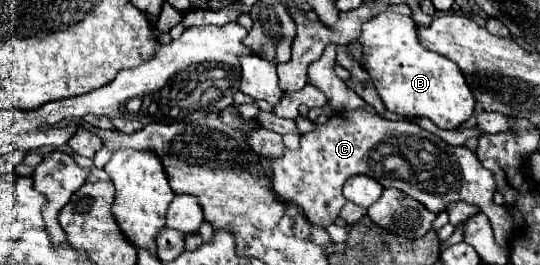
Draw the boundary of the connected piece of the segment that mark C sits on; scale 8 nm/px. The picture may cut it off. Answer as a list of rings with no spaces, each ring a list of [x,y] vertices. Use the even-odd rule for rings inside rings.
[[[360,108],[352,110],[352,112],[338,112],[332,118],[328,118],[322,126],[316,126],[314,132],[304,134],[300,138],[300,150],[288,152],[284,158],[272,160],[272,172],[274,172],[274,178],[272,178],[274,192],[278,196],[282,196],[284,200],[292,200],[294,204],[298,204],[304,210],[306,218],[316,226],[330,226],[338,218],[342,206],[346,204],[346,198],[342,194],[344,182],[354,174],[368,174],[368,176],[376,178],[384,188],[396,188],[398,186],[400,192],[422,202],[434,214],[446,210],[448,204],[458,202],[458,200],[464,200],[468,204],[476,204],[490,218],[496,242],[504,248],[508,246],[508,236],[512,232],[512,216],[506,212],[504,206],[496,206],[492,202],[492,196],[496,192],[494,190],[494,176],[490,176],[490,172],[486,172],[486,168],[482,168],[482,164],[478,164],[478,158],[474,156],[472,150],[468,150],[466,146],[450,146],[442,138],[422,130],[416,124],[410,124],[410,130],[408,130],[406,126],[402,126],[398,122],[380,118],[378,114],[370,114],[370,112],[360,110]],[[376,148],[406,148],[406,150],[410,148],[410,156],[402,156],[402,150],[400,150],[400,154],[396,154],[394,158],[384,158],[384,156],[376,156],[376,152],[374,152]]]

